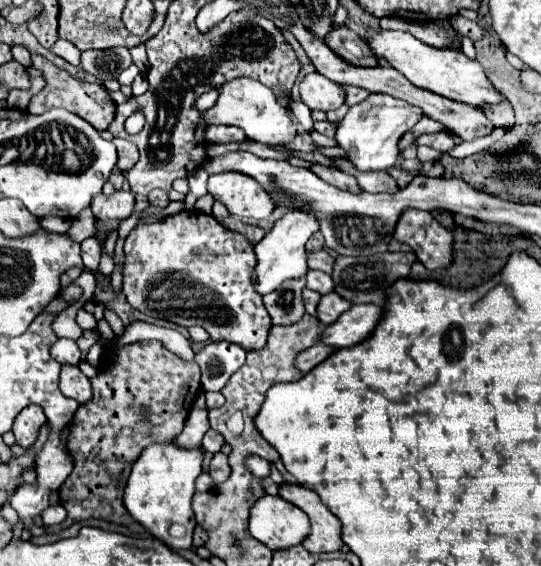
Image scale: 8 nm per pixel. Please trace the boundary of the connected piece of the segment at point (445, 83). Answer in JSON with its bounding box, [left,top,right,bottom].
[364,26,500,106]

